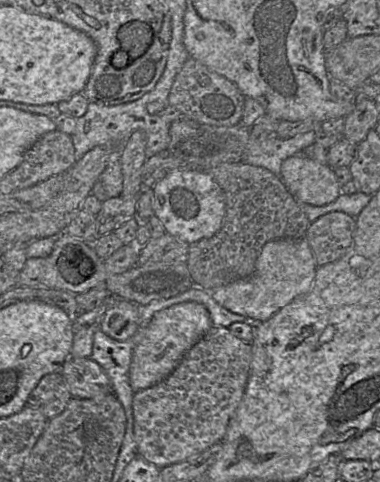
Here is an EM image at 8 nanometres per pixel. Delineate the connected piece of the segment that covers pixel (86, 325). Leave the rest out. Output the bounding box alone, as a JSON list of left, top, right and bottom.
[70,296,121,358]

